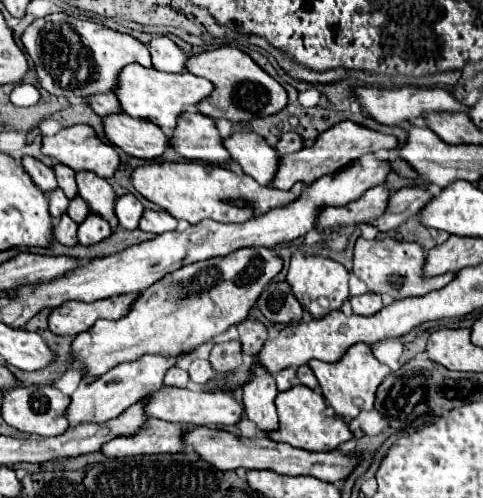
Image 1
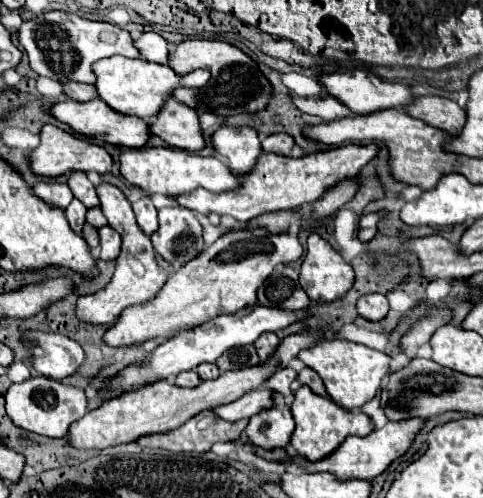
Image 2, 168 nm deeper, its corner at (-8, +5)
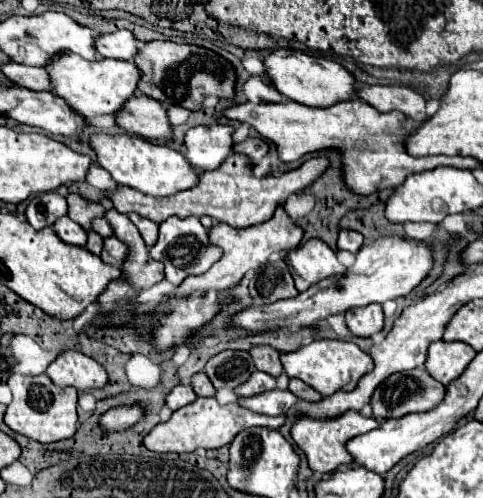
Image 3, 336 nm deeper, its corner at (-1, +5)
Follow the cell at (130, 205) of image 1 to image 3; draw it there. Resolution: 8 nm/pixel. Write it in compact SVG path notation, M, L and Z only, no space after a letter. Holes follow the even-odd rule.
M129 214L129 220L131 220L131 222L137 226L137 230L139 230L141 238L145 240L147 248L151 248L151 246L157 242L159 226L157 226L153 220L149 220L149 218L143 218L143 216L139 216L139 214Z

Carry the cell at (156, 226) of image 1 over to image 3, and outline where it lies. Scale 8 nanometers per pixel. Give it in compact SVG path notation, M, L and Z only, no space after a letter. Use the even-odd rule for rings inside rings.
M189 216L183 220L181 218L169 218L163 224L159 224L159 240L149 250L149 254L153 260L159 260L165 264L165 278L171 284L179 286L187 276L207 272L221 258L223 252L209 242L209 232L207 232L207 228L203 228L199 218Z

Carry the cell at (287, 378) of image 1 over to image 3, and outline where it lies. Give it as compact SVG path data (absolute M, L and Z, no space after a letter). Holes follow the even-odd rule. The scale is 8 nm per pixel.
M253 372L251 378L245 384L237 386L233 392L235 392L237 398L241 398L241 396L243 398L249 398L249 396L255 396L255 394L261 394L261 392L267 392L267 390L273 390L273 388L277 388L277 380L273 376L261 374L261 372Z

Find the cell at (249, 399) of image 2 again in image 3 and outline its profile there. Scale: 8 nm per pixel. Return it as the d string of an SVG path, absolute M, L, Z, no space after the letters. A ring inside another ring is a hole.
M269 390L263 394L257 394L253 398L239 398L239 404L259 412L259 414L267 414L267 416L277 416L277 414L285 414L289 408L293 408L297 404L297 396L291 394L289 390Z

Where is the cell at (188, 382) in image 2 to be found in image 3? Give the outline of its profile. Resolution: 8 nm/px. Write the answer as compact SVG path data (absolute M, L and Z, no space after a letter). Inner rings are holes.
M179 384L179 386L175 386L175 388L171 390L171 394L167 396L165 404L169 406L171 412L175 412L175 410L179 410L179 408L191 404L195 398L197 398L197 396L195 396L195 392L193 392L191 386L183 386L183 384Z

